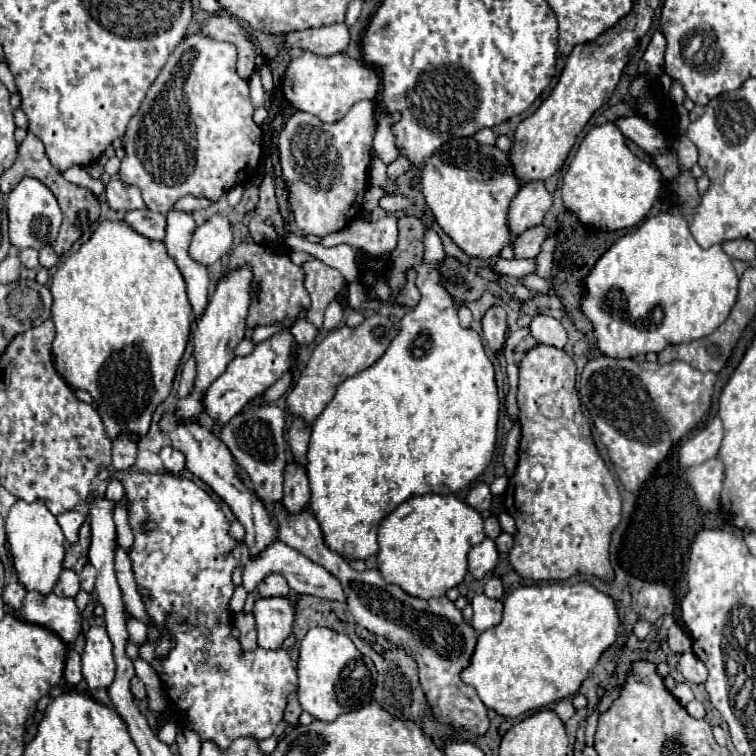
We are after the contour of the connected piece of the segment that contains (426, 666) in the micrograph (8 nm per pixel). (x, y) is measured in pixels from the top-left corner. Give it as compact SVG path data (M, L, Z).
M276 504L272 510L280 540L338 578L346 594L348 610L354 616L356 624L374 632L376 636L384 636L386 640L414 656L418 664L418 678L422 690L426 692L426 702L432 710L432 716L438 722L448 724L450 728L462 728L470 734L486 734L490 726L488 708L482 704L476 690L464 684L460 678L460 672L470 666L478 634L468 622L464 622L464 616L454 606L454 602L450 602L446 596L432 600L414 598L406 594L400 586L386 584L378 570L352 570L350 564L338 552L326 546L322 528L310 510L304 510L298 516L286 514L282 504Z

